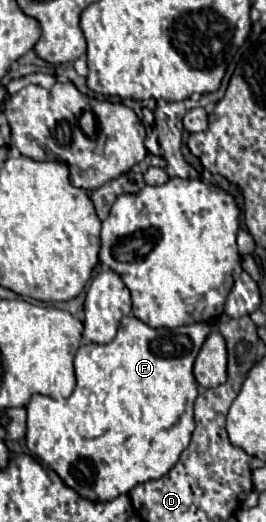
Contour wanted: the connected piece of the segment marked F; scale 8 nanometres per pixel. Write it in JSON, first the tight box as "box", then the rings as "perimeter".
{"box":[27,317,213,501],"perimeter":[[[123,317],[111,343],[79,347],[75,355],[77,385],[71,397],[61,401],[47,395],[31,397],[27,405],[27,449],[47,463],[67,487],[89,501],[111,501],[139,483],[161,479],[177,463],[195,429],[193,403],[189,401],[197,397],[193,361],[211,329],[213,325],[205,321],[177,329],[153,329],[135,317]]]}

